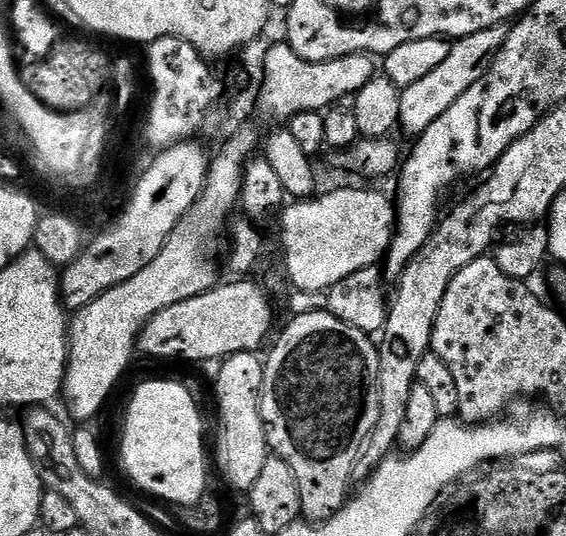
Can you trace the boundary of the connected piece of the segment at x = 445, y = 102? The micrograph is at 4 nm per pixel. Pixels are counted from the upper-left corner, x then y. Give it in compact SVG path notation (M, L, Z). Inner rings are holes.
M505 26L492 29L480 29L480 33L472 33L463 39L455 39L451 42L450 52L445 61L437 69L432 69L422 80L416 81L416 85L408 85L401 88L400 109L398 110L398 127L409 137L417 137L452 106L452 101L464 97L480 77L490 68L494 56L504 45L508 31Z

